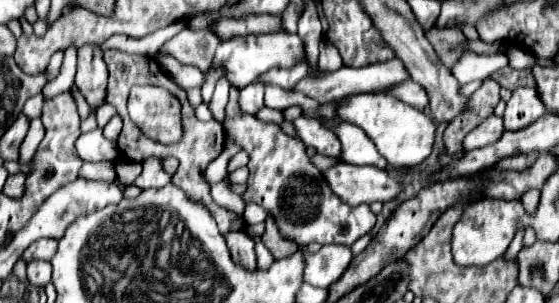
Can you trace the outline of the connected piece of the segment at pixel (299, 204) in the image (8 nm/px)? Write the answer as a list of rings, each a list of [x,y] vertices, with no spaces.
[[[239,89],[231,91],[223,127],[227,137],[235,139],[249,153],[249,189],[245,191],[243,199],[269,211],[275,217],[279,231],[303,245],[335,243],[349,247],[361,235],[367,235],[375,225],[375,215],[369,211],[369,205],[349,207],[337,195],[333,195],[321,171],[309,161],[305,145],[299,139],[287,137],[275,123],[263,123],[253,115],[239,113],[237,93]]]

